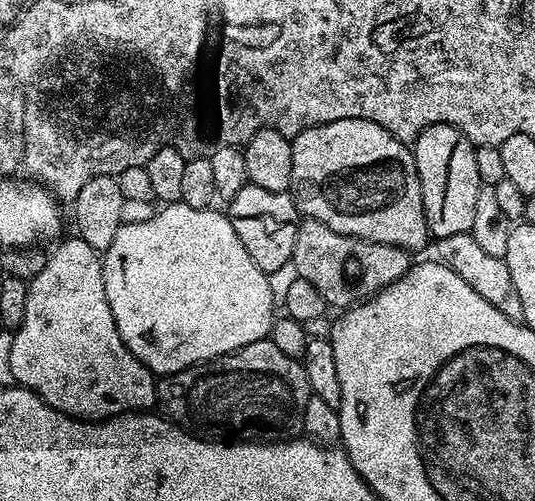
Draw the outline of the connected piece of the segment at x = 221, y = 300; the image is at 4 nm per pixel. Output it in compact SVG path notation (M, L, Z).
M184 202L168 203L159 206L148 221L140 221L137 225L123 223L116 233L112 245L101 256L102 276L104 277L104 293L108 297L108 309L112 309L112 317L116 321L116 329L120 329L120 337L124 345L136 358L144 364L155 376L174 375L189 367L197 367L203 363L209 363L212 359L218 359L221 355L230 355L233 351L239 351L244 345L252 345L252 341L260 341L270 334L270 326L276 318L276 300L272 297L270 280L267 272L260 270L256 261L248 257L248 249L236 237L236 229L232 229L232 221L229 214L218 212L218 209L205 211L204 209L192 209L192 205Z

